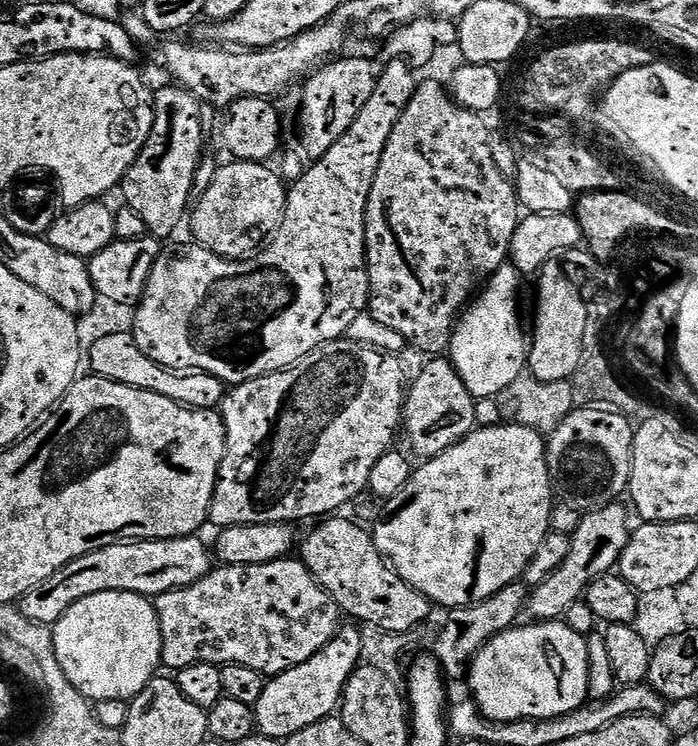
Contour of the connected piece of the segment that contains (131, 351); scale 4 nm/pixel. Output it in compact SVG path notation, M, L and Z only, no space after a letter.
M131 332L107 335L94 343L86 352L86 360L92 363L91 371L95 375L118 382L122 386L134 386L138 390L150 390L154 394L162 394L162 398L170 398L187 408L219 409L226 395L226 385L214 374L195 370L177 370L167 368L142 354L138 350L136 338Z

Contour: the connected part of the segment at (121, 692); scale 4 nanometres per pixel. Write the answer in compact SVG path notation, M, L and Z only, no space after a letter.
M103 592L82 598L52 628L58 666L88 700L131 701L161 667L160 623L155 603L133 592Z

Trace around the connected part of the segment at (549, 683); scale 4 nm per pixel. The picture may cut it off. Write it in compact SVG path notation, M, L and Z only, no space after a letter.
M560 620L527 623L490 638L468 665L466 683L471 699L488 720L509 724L511 720L558 718L588 700L587 639Z

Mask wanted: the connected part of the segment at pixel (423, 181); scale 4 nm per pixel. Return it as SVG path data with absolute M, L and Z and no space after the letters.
M425 79L417 83L416 92L410 98L402 118L394 126L390 138L386 142L386 150L382 150L382 158L378 162L378 170L374 174L372 189L368 195L368 205L364 215L364 254L368 257L368 297L367 311L371 317L397 331L413 348L421 348L428 354L436 354L439 348L449 347L452 331L456 327L457 317L464 312L466 305L487 284L490 277L506 263L510 256L514 230L522 219L522 207L516 195L516 185L511 179L504 177L494 164L490 152L488 137L489 125L483 124L481 117L470 109L463 108L450 95L449 89L440 80Z

